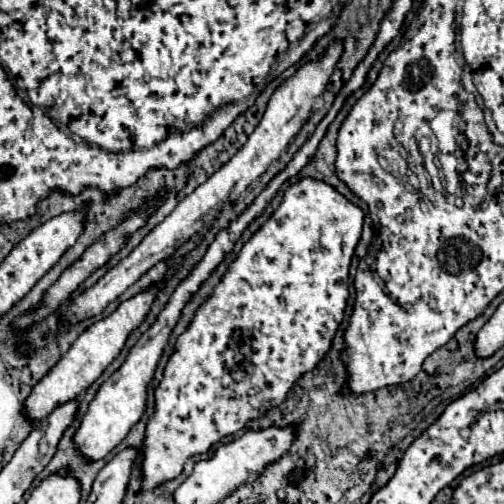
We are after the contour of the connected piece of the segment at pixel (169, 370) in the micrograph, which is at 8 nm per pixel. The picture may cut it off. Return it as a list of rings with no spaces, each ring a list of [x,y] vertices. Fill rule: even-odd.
[[[300,179],[298,183],[290,185],[284,193],[284,201],[280,203],[278,211],[252,235],[252,239],[242,247],[240,255],[236,257],[236,261],[230,265],[228,273],[224,275],[224,279],[218,283],[218,287],[214,289],[214,295],[198,309],[198,313],[194,315],[190,327],[178,337],[176,341],[176,351],[170,357],[166,369],[164,369],[164,379],[160,381],[160,385],[156,387],[156,411],[152,415],[152,419],[148,421],[148,431],[146,431],[146,447],[144,447],[144,463],[142,463],[142,473],[144,473],[144,481],[142,487],[144,489],[152,489],[168,479],[174,479],[176,475],[182,473],[184,463],[188,457],[198,455],[198,453],[206,453],[210,449],[210,445],[214,445],[216,441],[220,441],[226,435],[232,435],[236,431],[240,431],[248,419],[260,417],[262,411],[268,407],[268,403],[274,399],[274,405],[280,405],[286,399],[286,393],[292,389],[292,385],[296,383],[296,379],[306,373],[312,371],[316,367],[316,363],[326,355],[326,351],[330,349],[332,337],[344,317],[344,307],[346,307],[346,299],[348,299],[348,267],[352,261],[352,253],[356,249],[356,243],[360,239],[362,233],[362,223],[364,223],[364,213],[362,209],[358,209],[356,205],[352,205],[346,197],[342,197],[338,191],[334,191],[330,185],[326,185],[324,181],[316,181],[316,179]],[[236,331],[248,331],[248,339],[240,339],[234,341],[232,335]],[[246,361],[252,361],[254,371],[246,373],[246,369],[242,369],[242,365],[246,365]]]

